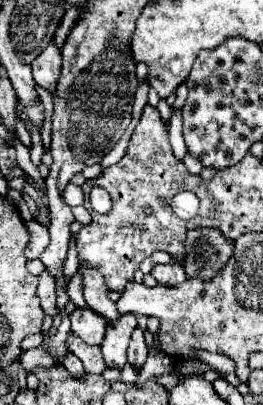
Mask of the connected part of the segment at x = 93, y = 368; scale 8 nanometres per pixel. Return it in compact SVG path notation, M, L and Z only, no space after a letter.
M73 334L67 343L67 348L77 356L81 358L83 366L85 366L85 372L89 374L101 374L107 366L103 364L103 356L101 356L101 348L99 346L89 346L85 344L79 336Z

